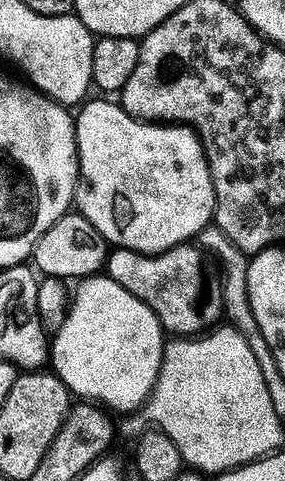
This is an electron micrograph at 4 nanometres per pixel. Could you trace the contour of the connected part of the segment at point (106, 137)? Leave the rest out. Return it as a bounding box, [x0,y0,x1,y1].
[75,102,215,256]

